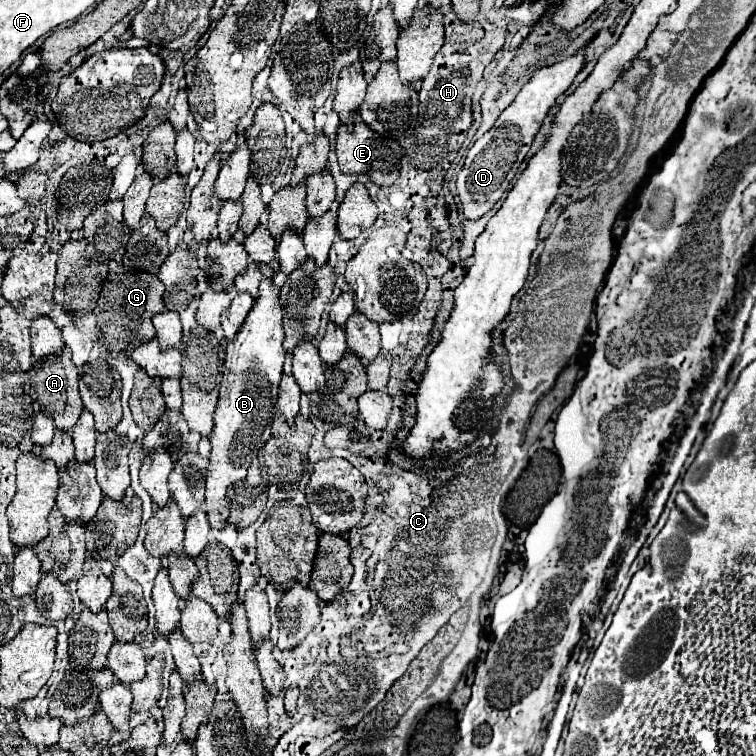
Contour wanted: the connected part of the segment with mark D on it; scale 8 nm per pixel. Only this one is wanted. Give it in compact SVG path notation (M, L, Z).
M585 46L577 48L577 52L569 58L563 58L561 62L549 64L549 66L541 66L537 70L531 72L529 82L521 88L521 92L517 94L517 98L513 100L513 104L509 104L501 116L495 120L493 128L489 132L485 132L485 136L481 136L467 152L465 158L465 166L457 176L457 194L463 206L463 214L465 218L479 218L485 212L489 212L497 200L503 198L503 192L509 190L511 184L511 168L519 168L519 164L523 162L529 144L535 136L535 132L539 130L543 118L547 116L547 110L551 106L557 104L557 98L573 84L575 76L581 72L585 64Z

